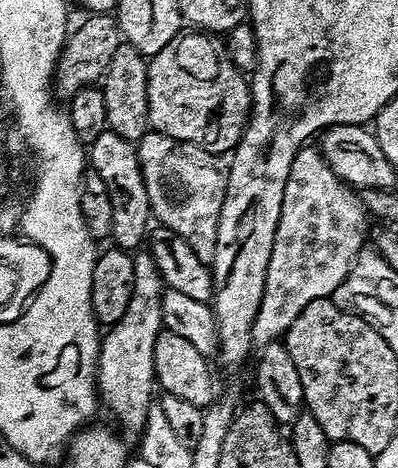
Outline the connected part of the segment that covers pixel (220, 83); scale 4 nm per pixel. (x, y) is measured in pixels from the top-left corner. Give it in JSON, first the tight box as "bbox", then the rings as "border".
{"bbox":[148,30,252,154],"border":[[[188,30],[166,42],[166,46],[162,46],[162,50],[158,50],[158,54],[148,60],[148,126],[151,131],[161,132],[184,144],[196,144],[208,152],[228,154],[235,149],[248,124],[252,94],[245,73],[240,72],[234,62],[230,62],[227,47],[220,46],[220,49],[216,49],[212,40],[215,39],[203,31]]]}

